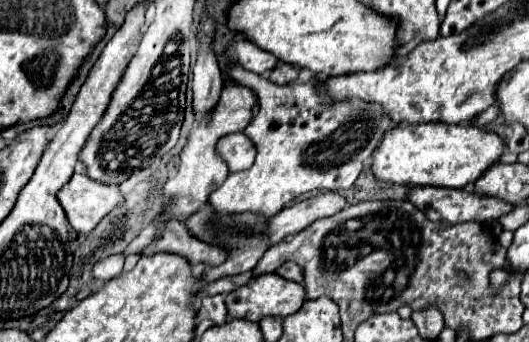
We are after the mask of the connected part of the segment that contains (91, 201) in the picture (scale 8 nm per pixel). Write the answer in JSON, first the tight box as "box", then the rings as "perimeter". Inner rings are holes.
{"box":[57,173,121,235],"perimeter":[[[75,173],[71,181],[57,191],[57,201],[65,209],[71,227],[87,235],[111,209],[115,209],[115,205],[121,203],[121,191],[115,185],[101,185],[85,173]]]}

